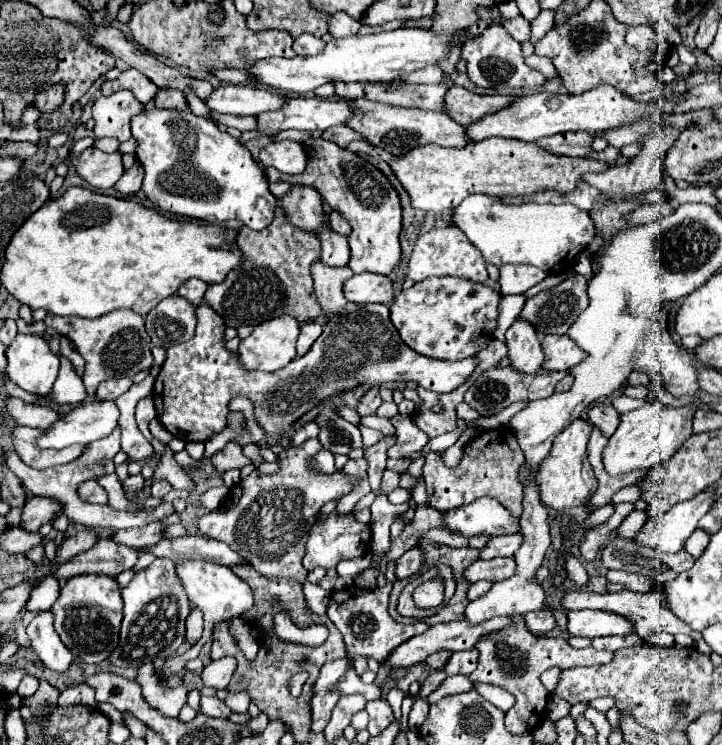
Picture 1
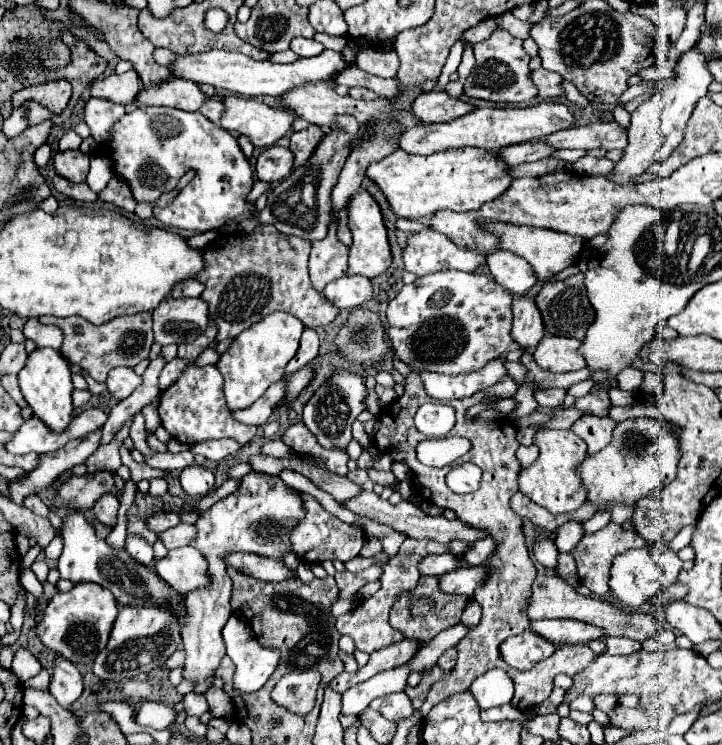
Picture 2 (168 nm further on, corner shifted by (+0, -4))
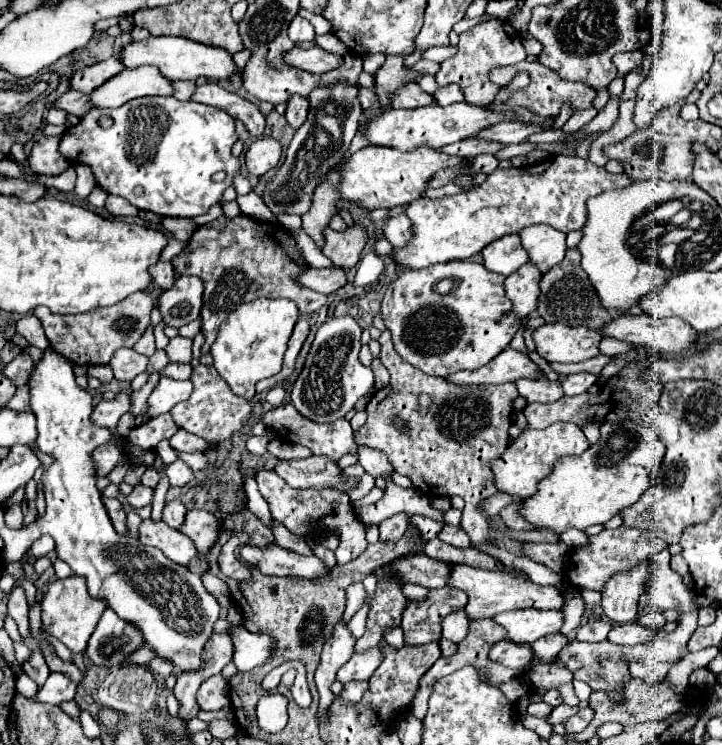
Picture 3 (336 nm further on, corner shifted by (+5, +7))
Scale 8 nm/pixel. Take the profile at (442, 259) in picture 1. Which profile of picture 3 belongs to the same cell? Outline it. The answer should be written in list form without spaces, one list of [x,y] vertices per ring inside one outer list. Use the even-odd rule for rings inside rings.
[[[404,213],[388,217],[382,233],[384,233],[384,237],[386,237],[394,247],[404,247],[404,243],[408,243],[408,239],[412,237],[408,217],[406,217]]]

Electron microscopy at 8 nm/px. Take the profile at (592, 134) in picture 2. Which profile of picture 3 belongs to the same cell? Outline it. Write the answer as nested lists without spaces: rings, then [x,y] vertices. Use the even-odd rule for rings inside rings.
[[[500,121],[492,125],[492,129],[484,129],[484,133],[478,133],[478,139],[488,139],[488,141],[498,141],[502,145],[512,145],[524,141],[528,135],[544,131],[550,127],[536,127],[536,125],[526,125],[522,121]]]

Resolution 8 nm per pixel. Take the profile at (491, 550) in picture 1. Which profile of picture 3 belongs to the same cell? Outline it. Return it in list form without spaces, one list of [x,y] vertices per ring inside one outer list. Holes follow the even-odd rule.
[[[444,525],[442,531],[438,533],[438,539],[452,547],[468,547],[470,545],[470,537],[466,535],[466,531],[462,527],[454,527],[454,525]]]

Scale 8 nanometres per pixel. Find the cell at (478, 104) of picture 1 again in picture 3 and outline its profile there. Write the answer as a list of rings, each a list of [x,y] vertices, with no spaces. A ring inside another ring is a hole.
[[[402,85],[392,93],[392,109],[416,109],[432,105],[434,99],[420,89],[420,85]]]

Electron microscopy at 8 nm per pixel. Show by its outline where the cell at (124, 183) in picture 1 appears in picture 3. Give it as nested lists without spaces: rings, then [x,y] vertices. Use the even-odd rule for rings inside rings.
[[[108,195],[108,199],[106,199],[106,211],[110,215],[122,215],[122,217],[126,217],[126,215],[138,215],[138,209],[132,203],[124,201],[122,197],[114,197],[114,195]]]

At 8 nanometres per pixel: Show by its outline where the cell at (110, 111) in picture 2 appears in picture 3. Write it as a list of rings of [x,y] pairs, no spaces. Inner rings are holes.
[[[68,89],[60,99],[56,99],[54,103],[46,105],[46,109],[62,109],[66,113],[74,113],[78,117],[84,117],[90,107],[88,107],[88,97],[84,93],[76,93],[72,89]]]

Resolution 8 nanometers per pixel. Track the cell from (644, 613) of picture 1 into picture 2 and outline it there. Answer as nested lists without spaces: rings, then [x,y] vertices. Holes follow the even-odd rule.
[[[537,576],[533,582],[533,594],[531,604],[527,608],[529,620],[541,619],[573,619],[599,626],[607,632],[607,636],[627,636],[637,642],[643,642],[647,638],[653,638],[663,624],[647,612],[621,612],[613,602],[605,598],[593,598],[593,596],[581,596],[575,588],[571,588],[563,578],[559,576]]]

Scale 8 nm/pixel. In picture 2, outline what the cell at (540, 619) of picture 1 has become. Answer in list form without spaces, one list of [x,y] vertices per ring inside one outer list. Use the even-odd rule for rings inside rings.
[[[525,630],[517,636],[511,636],[505,640],[501,646],[501,656],[503,660],[517,668],[517,670],[529,670],[537,662],[549,658],[555,652],[555,646],[549,644],[549,640],[541,640],[539,636],[533,636],[533,632]]]

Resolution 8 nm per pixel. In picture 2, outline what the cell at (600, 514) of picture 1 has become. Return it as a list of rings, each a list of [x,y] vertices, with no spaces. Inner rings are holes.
[[[565,522],[555,532],[555,546],[559,552],[571,552],[579,540],[583,538],[583,524],[581,522]]]

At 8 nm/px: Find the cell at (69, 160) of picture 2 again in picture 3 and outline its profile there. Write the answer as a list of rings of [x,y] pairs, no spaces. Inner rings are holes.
[[[40,137],[36,139],[30,155],[28,165],[34,175],[60,175],[70,163],[58,151],[60,137]]]

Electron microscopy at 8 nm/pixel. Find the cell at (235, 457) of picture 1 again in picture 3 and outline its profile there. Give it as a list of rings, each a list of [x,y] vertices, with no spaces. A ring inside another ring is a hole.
[[[272,439],[268,443],[268,453],[272,453],[276,459],[302,459],[312,455],[310,449],[296,443],[284,443],[280,439]]]

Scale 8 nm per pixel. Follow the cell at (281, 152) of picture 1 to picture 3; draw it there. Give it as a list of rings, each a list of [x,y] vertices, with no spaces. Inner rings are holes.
[[[258,139],[246,151],[246,169],[254,177],[266,175],[280,161],[282,147],[276,139]]]

